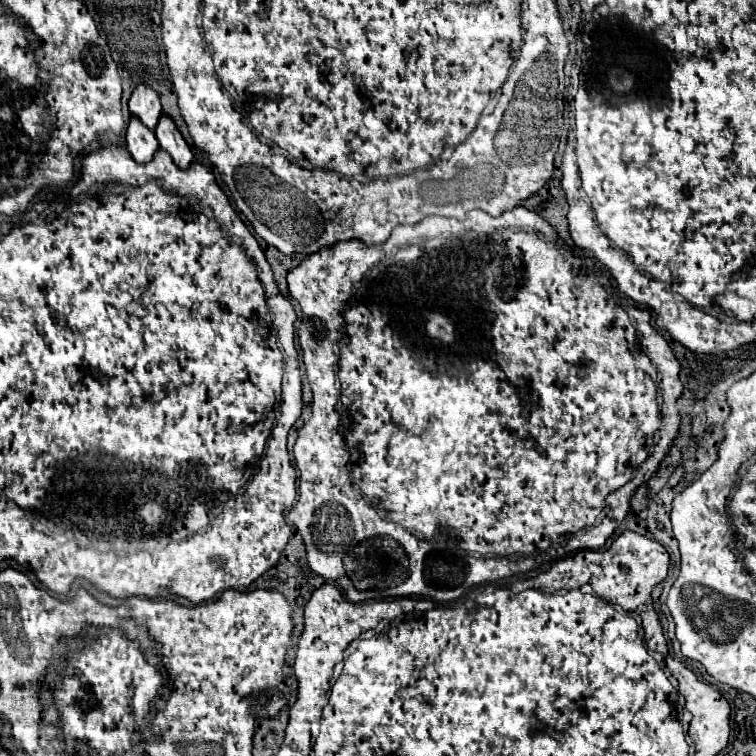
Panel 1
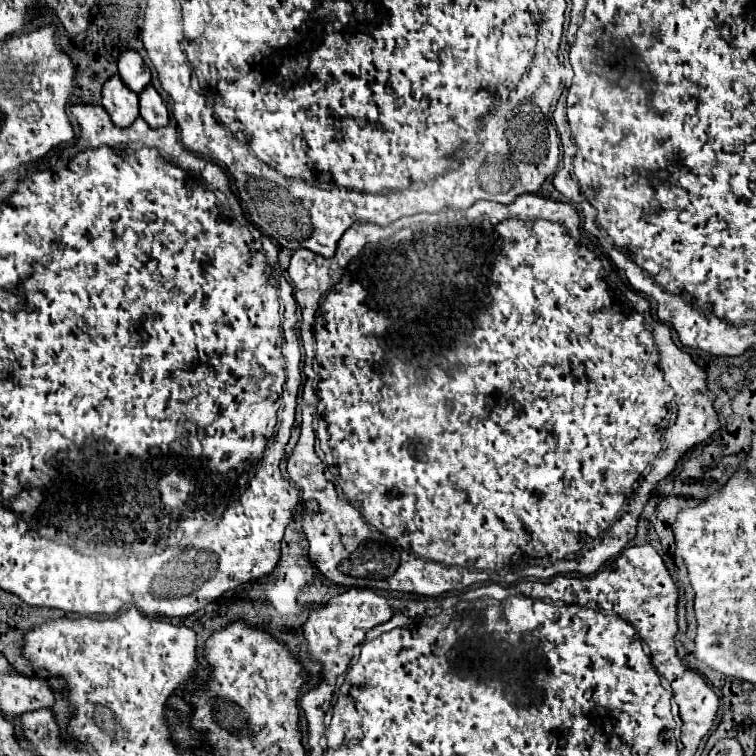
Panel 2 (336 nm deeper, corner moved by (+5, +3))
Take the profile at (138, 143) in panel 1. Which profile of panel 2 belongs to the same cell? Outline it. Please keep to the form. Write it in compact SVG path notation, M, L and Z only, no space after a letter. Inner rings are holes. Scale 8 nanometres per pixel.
M119 74L111 76L103 84L101 104L109 112L111 120L121 128L131 126L133 120L139 116L139 98L119 80Z

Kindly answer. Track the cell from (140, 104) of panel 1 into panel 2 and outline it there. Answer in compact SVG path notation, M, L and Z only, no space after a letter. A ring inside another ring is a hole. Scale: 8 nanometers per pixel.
M123 50L119 54L119 76L135 94L151 82L151 70L135 50Z

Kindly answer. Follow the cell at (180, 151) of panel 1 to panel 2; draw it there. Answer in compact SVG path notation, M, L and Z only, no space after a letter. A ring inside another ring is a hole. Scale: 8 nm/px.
M151 84L139 94L139 116L151 128L161 128L169 124L169 112L165 108L165 102Z

